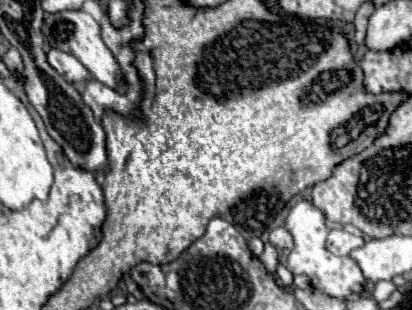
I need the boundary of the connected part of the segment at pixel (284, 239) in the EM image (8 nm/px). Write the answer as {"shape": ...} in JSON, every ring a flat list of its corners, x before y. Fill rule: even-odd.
{"shape":[[279,226,279,228,273,228,269,232,269,242,279,248,279,250,291,250,293,248,293,236,289,234,289,230,285,226]]}

